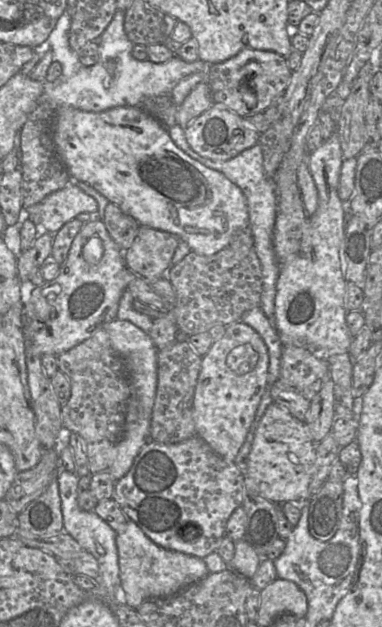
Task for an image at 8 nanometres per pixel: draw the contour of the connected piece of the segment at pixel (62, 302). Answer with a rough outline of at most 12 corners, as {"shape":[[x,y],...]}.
{"shape":[[84,223],[46,297],[32,353],[59,356],[117,319],[133,275]]}

